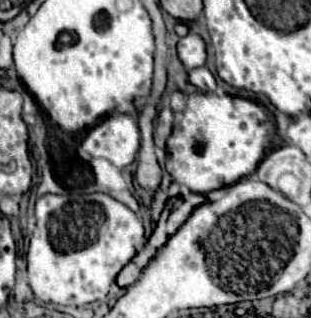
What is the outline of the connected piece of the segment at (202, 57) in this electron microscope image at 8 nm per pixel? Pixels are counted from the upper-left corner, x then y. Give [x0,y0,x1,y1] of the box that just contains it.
[178,35,206,69]

